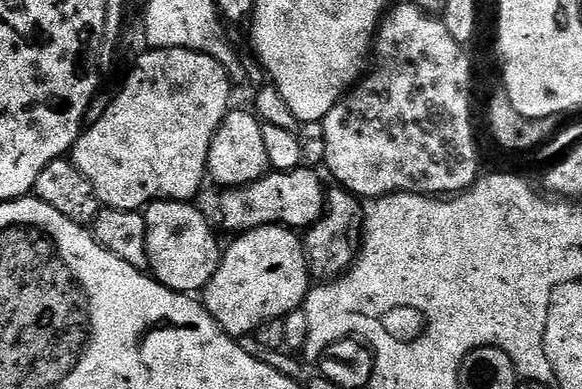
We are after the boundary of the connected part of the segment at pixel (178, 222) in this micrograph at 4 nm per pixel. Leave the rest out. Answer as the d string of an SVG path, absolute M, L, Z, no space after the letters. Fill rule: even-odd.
M154 201L144 210L149 272L164 287L187 295L205 290L212 275L216 275L224 252L209 219L196 206L188 201Z

